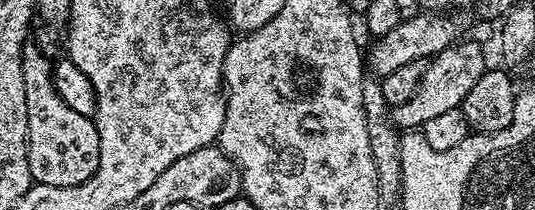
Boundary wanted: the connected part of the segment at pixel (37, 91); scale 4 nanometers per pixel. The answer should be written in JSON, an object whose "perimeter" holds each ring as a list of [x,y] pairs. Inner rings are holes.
{"perimeter":[[[33,41],[27,42],[22,48],[22,65],[24,77],[24,94],[25,100],[27,102],[27,157],[33,182],[47,183],[48,185],[60,185],[61,187],[75,187],[84,181],[88,181],[96,173],[98,162],[100,161],[100,133],[98,132],[97,125],[94,124],[93,118],[91,118],[91,116],[76,113],[73,109],[68,109],[68,105],[64,105],[64,101],[60,97],[60,93],[56,93],[56,89],[54,88],[54,76],[52,74],[51,60],[46,60],[45,53],[42,52],[41,49],[33,43]]]}

